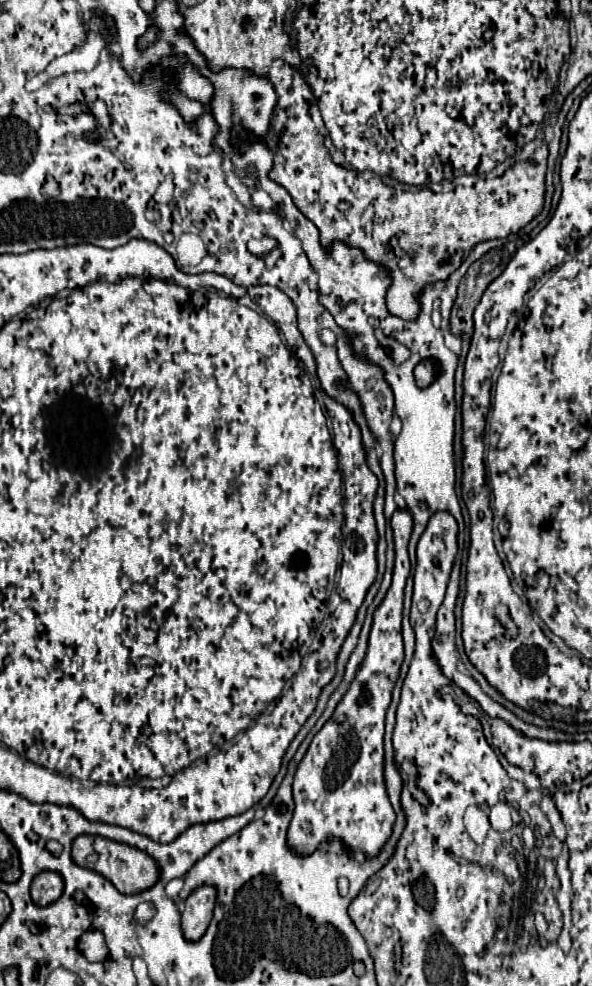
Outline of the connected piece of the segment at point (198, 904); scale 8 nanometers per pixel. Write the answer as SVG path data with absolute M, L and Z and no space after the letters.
M200 886L186 898L182 912L182 932L188 940L198 940L206 932L212 920L216 896L218 892L214 886Z

